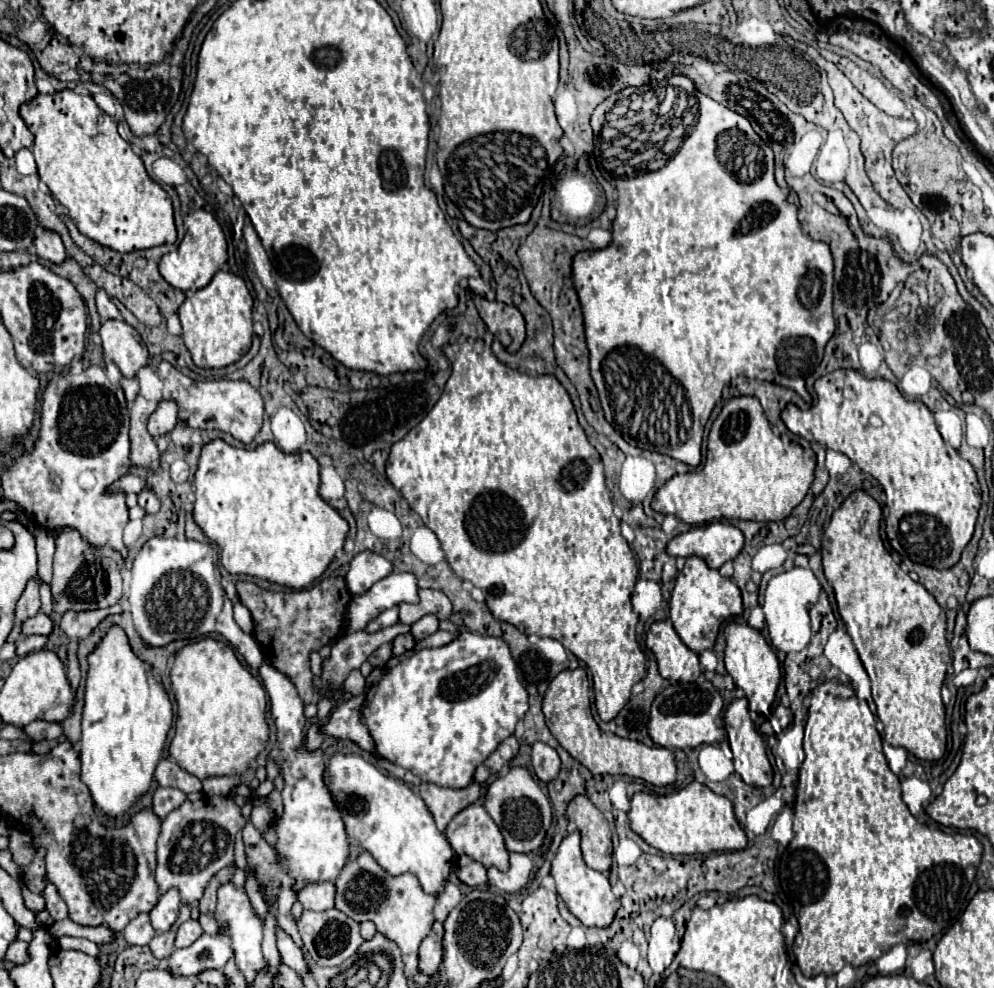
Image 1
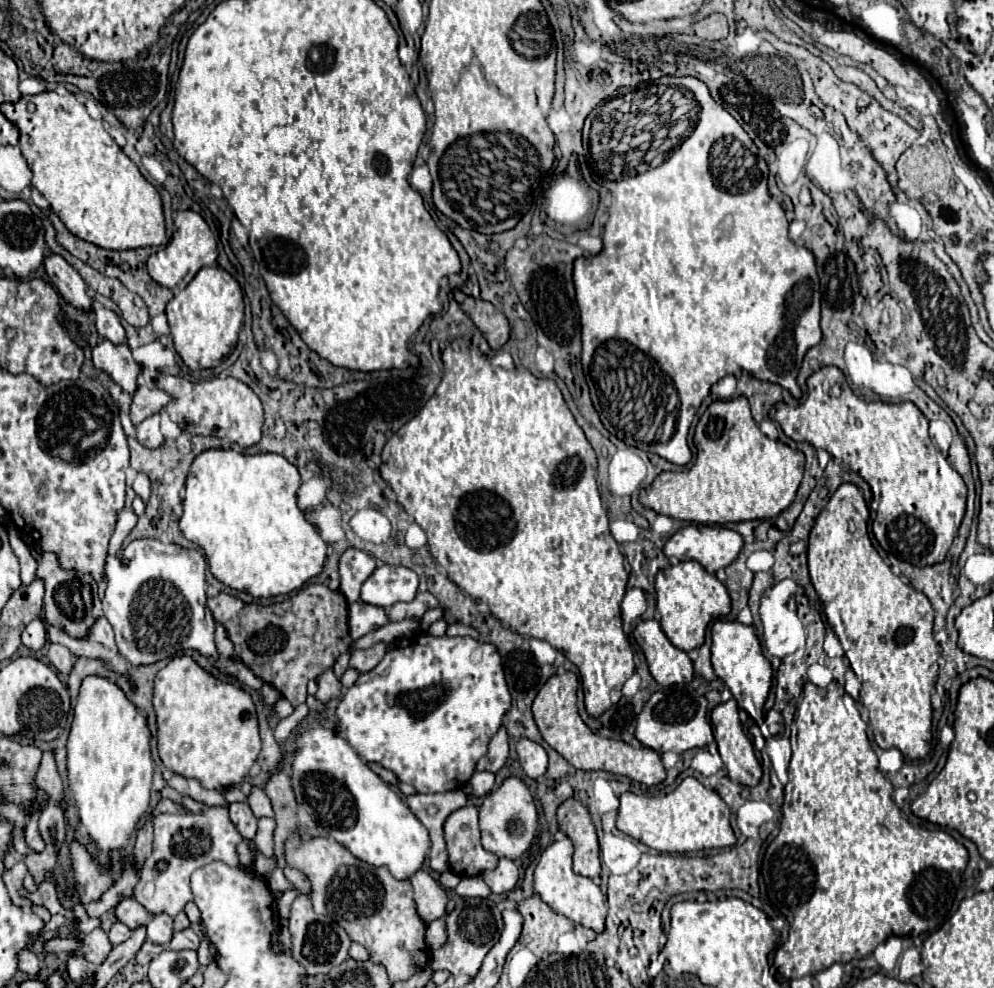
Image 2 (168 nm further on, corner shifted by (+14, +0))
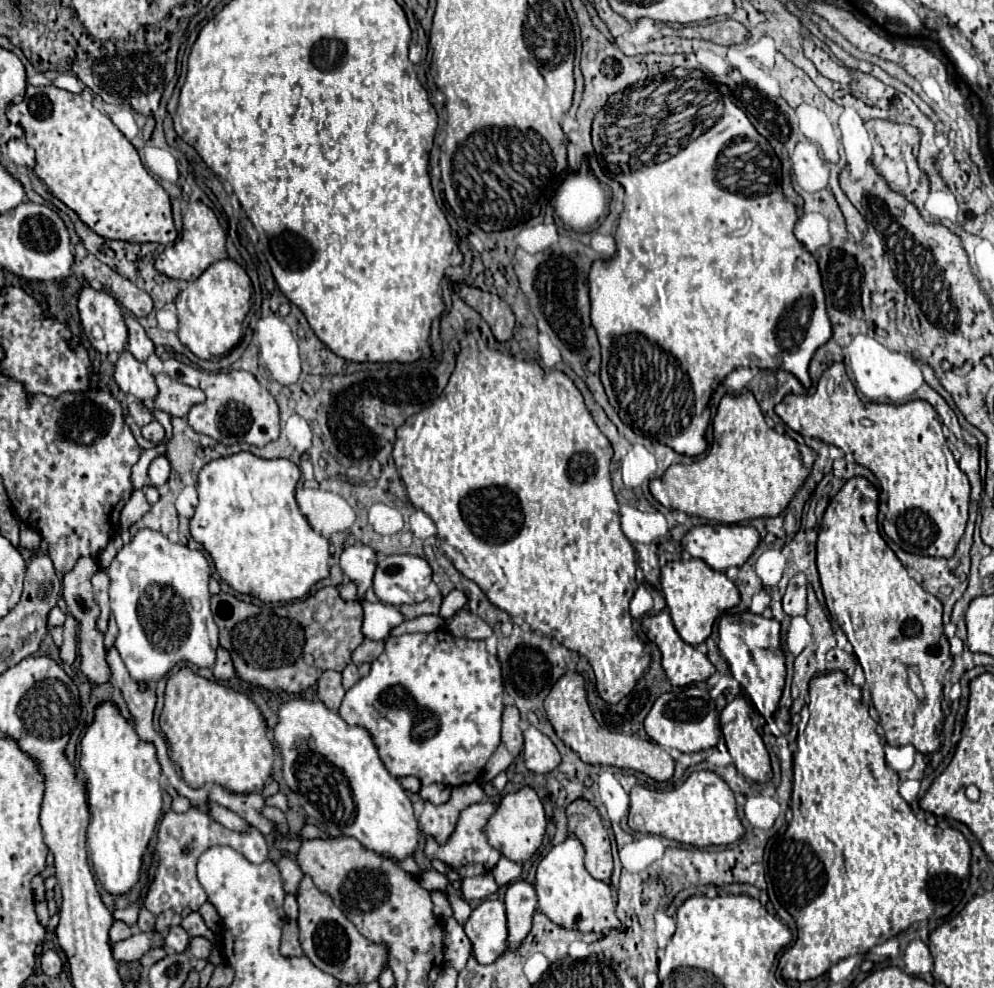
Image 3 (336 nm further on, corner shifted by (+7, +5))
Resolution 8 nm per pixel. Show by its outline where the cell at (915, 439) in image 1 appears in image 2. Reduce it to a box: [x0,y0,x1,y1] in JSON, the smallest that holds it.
[770,366,966,568]

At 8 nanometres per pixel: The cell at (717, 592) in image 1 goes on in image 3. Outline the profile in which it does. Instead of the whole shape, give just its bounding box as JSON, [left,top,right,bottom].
[661,559,739,645]

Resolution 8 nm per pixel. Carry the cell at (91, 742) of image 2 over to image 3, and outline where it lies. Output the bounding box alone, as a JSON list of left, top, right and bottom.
[81,703,163,895]

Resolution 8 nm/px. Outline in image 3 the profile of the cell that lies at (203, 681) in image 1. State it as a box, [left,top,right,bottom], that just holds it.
[159,669,275,793]

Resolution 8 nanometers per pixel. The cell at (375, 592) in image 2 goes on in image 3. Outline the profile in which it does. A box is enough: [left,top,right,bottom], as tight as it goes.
[373,555,431,605]

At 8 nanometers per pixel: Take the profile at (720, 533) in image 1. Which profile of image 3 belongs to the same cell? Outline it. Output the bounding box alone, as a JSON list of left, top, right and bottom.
[683,525,759,571]

